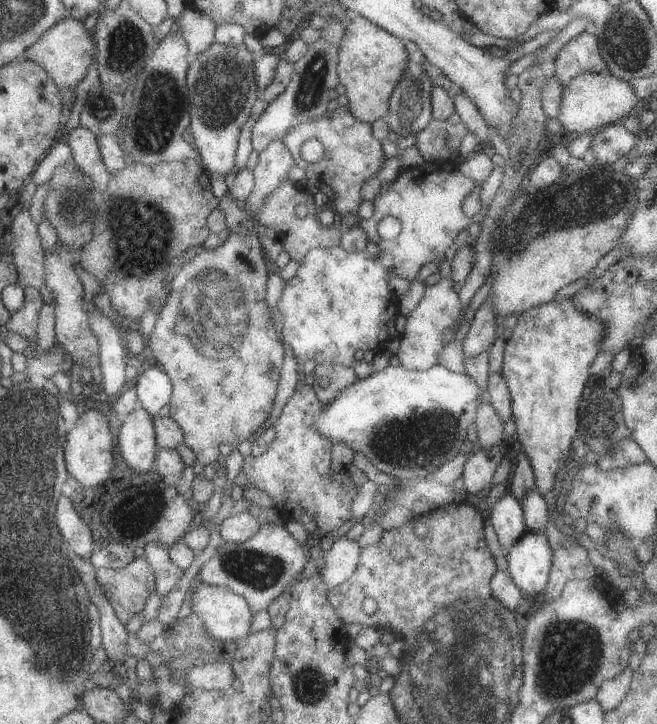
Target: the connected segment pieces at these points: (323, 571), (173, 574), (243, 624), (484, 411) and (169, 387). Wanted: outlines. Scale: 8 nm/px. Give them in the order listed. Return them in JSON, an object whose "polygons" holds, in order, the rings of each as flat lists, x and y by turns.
{"polygons":[[[345,536,331,544,319,568,319,574,323,576,327,590,339,586,343,580,347,580,353,574,353,570,359,564,359,554,361,554,361,546,353,540,347,540]],[[147,544,141,554,147,560,147,564,151,566,151,570,155,572,155,594,159,594,163,600,169,594,169,590,173,590,173,586,183,576,183,570,177,568,169,560,167,552,169,552,169,548,165,548,161,544]],[[201,582,191,594,191,612,199,616,205,632,217,642,243,642,243,638,249,636,249,624,253,612,247,606,247,600,243,600,239,594,231,592,229,588,209,586]],[[483,402,475,414,477,428,477,448,491,448,503,444,503,420,497,416,489,402]],[[149,366,149,370,137,374,137,378,131,382,131,386,137,394,139,408,149,412,151,416,157,416,157,412,169,404,169,398,173,392,173,384,167,378,167,374,153,366]]]}

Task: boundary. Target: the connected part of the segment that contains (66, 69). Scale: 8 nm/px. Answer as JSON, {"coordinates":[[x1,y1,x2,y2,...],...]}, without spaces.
{"coordinates":[[65,16,63,20,59,20,59,24,51,26,43,36,39,36,39,40,33,42,31,48,27,48,19,56,19,60,33,60,41,68,45,68,47,76,53,78,59,90,73,90,85,78,87,68,97,62,97,46,83,28,83,22]]}

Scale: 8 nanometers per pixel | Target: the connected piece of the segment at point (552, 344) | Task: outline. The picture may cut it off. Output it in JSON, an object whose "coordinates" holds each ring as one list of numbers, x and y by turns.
{"coordinates":[[551,300,519,314,519,320,505,342,501,376,511,396,511,418,515,422,521,450,531,462,535,490,545,496,553,492,555,474,565,466,571,444,577,438,581,390,591,386,589,364,599,352,603,322,589,320,569,300]]}

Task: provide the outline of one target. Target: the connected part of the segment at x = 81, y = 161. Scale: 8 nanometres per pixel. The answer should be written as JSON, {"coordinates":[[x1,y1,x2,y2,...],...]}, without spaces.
{"coordinates":[[73,128,65,134,65,142,71,148,71,162,91,178,91,190,101,196,109,182,109,170,103,166,97,136,87,128]]}

